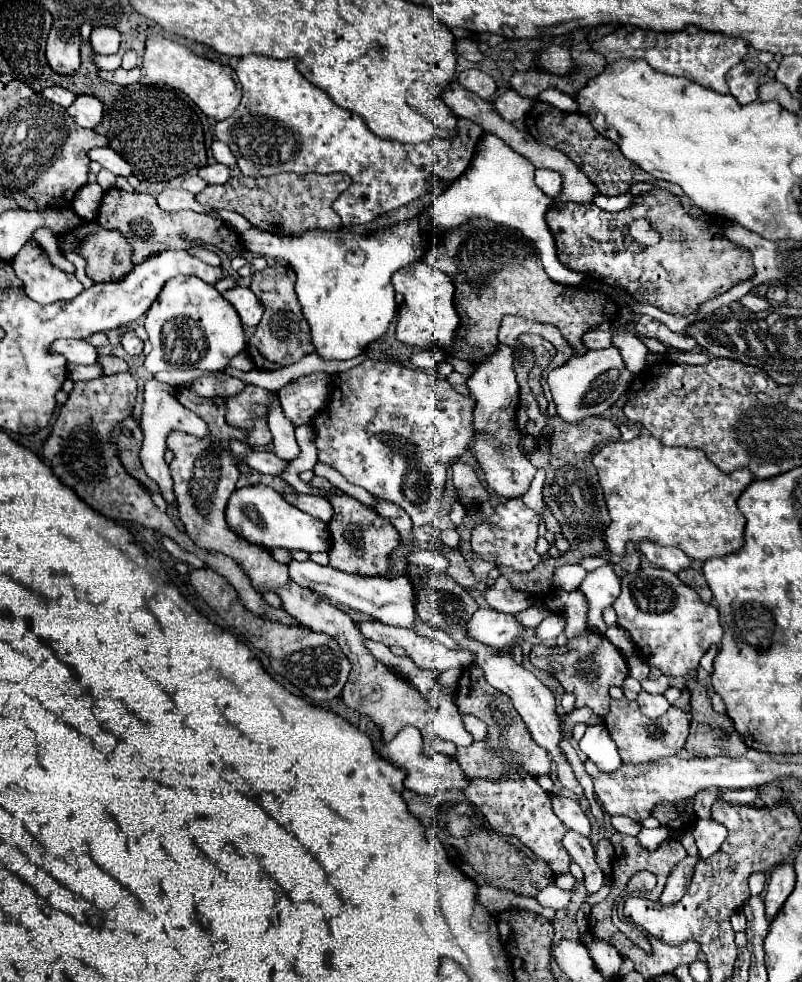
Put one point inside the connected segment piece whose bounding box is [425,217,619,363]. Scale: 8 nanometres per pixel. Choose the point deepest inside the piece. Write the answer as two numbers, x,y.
496,271

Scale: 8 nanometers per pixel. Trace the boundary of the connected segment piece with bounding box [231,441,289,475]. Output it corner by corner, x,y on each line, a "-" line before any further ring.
237,441
231,443
231,451
235,455
245,455
245,463
249,463
255,471
267,473
267,475
281,475
289,465
289,461
279,459
275,453
253,451
251,447
245,447
243,443
237,443

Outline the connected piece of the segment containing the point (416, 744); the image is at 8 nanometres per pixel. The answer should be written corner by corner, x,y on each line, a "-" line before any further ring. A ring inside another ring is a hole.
405,726
387,745
381,745
377,751
381,757
389,759
393,765
403,767
409,773
409,779
405,779
405,787
419,795
435,795
437,791
449,791
449,789
461,789
461,791
467,789
469,779
455,759
440,753
425,757
421,755
421,749
423,749
421,733
413,726

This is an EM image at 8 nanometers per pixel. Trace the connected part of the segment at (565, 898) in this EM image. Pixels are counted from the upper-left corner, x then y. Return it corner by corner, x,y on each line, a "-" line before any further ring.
555,884
549,885
535,895
535,899
539,901
539,905
543,907
551,907
555,911
561,911
568,907
572,897
572,891
565,891
558,888

